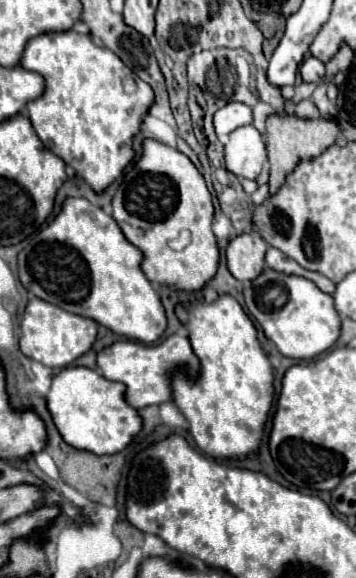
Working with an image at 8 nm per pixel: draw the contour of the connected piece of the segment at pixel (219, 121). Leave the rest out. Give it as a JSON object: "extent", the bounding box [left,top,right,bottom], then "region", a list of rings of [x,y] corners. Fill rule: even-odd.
{"extent":[214,102,252,136],"region":[[[230,102],[214,114],[214,128],[218,136],[230,134],[232,130],[246,124],[252,124],[252,110],[240,102]]]}

